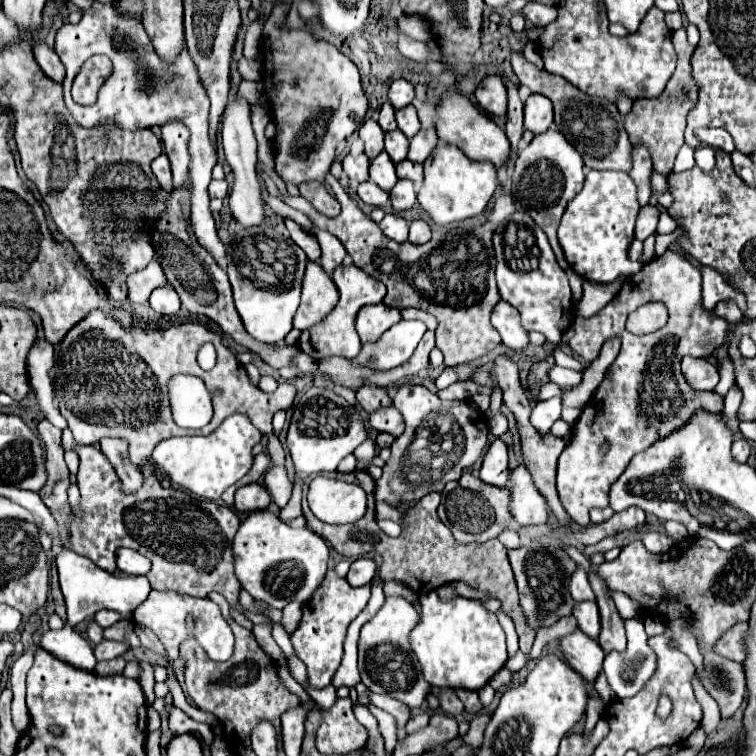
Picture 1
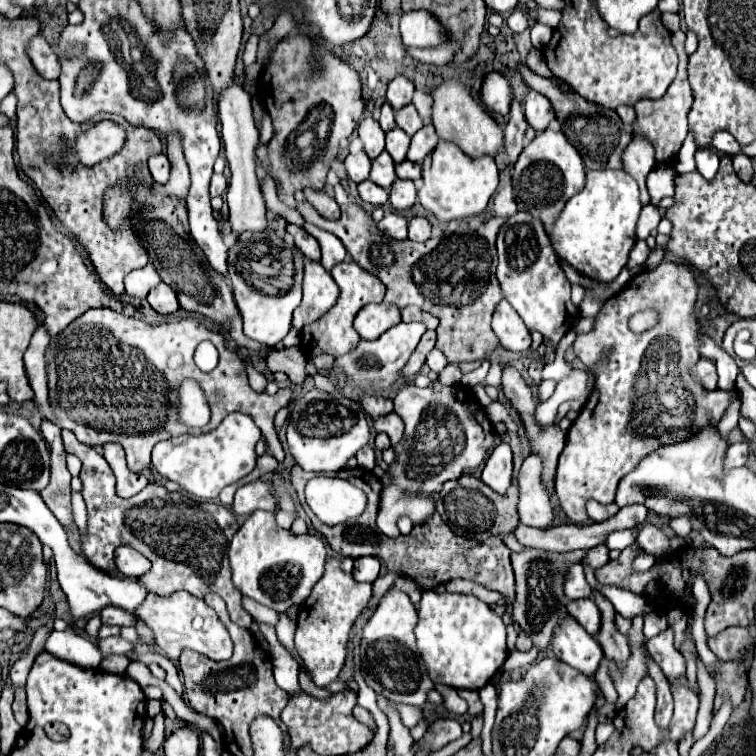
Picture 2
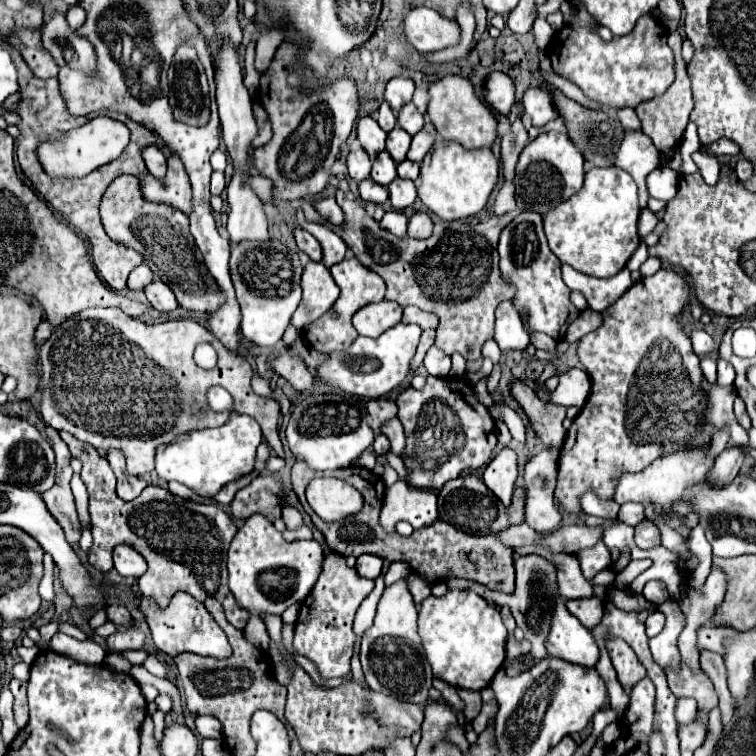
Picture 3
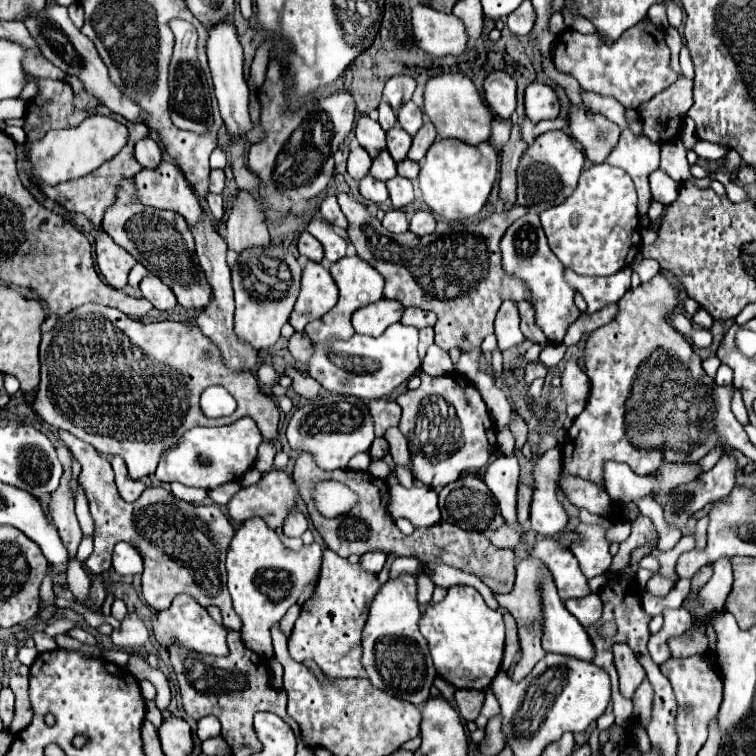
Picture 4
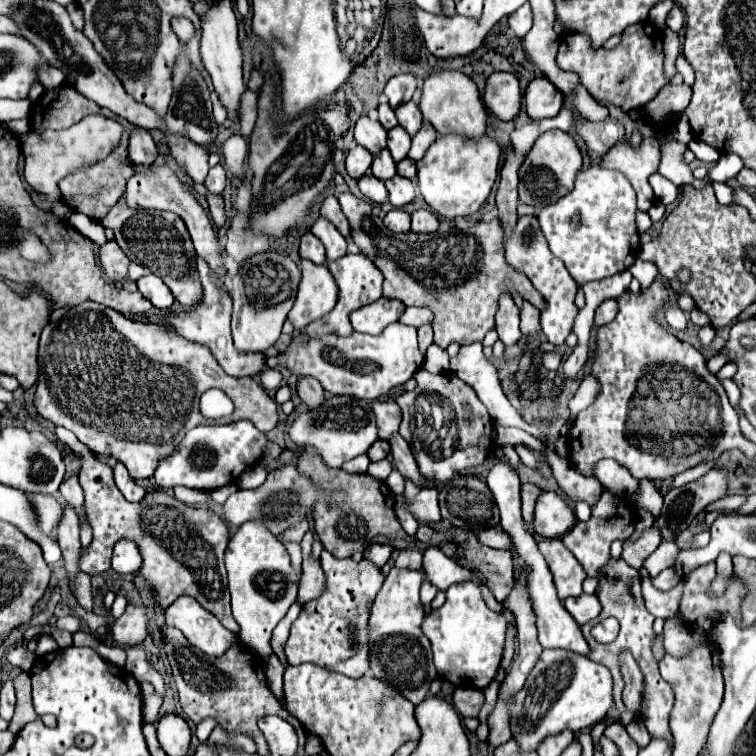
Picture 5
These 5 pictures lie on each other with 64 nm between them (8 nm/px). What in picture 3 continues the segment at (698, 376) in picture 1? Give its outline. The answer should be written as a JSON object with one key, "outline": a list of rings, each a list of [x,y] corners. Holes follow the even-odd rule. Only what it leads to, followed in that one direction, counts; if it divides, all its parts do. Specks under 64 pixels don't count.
{"outline":[[[702,358],[700,368],[708,378],[708,382],[716,382],[716,358]]]}

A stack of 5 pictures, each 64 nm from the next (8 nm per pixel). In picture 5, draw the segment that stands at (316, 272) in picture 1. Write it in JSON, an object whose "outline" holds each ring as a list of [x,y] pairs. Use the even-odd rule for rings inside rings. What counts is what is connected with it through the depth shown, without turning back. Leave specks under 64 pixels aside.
{"outline":[[[302,260],[302,280],[298,288],[298,296],[294,308],[288,318],[292,320],[296,330],[304,330],[310,322],[328,314],[338,300],[338,286],[330,276],[330,270],[322,264],[312,264],[310,260]]]}

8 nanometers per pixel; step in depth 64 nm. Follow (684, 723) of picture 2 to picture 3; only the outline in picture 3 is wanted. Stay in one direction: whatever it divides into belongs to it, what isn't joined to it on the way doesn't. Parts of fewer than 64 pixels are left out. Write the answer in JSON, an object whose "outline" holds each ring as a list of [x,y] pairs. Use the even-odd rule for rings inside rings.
{"outline":[[[678,698],[676,702],[676,722],[684,724],[688,720],[694,720],[696,716],[696,702],[692,698]]]}

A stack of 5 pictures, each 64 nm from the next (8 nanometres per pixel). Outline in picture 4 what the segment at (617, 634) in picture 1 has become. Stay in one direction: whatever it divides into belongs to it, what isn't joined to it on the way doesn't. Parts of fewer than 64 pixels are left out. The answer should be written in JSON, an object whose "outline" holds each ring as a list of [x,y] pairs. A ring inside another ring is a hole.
{"outline":[[[616,644],[614,648],[614,664],[620,674],[620,692],[624,698],[632,700],[636,688],[646,678],[644,668],[638,664],[634,652],[626,644]]]}

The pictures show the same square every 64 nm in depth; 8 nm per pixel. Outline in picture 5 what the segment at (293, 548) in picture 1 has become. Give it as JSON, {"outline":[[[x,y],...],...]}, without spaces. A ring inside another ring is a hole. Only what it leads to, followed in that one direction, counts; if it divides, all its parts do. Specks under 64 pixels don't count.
{"outline":[[[242,524],[230,538],[226,548],[228,590],[232,596],[232,614],[240,626],[240,640],[244,648],[260,658],[272,654],[270,636],[276,624],[284,618],[290,604],[296,600],[298,574],[290,566],[290,556],[282,542],[264,528],[264,524]]]}

